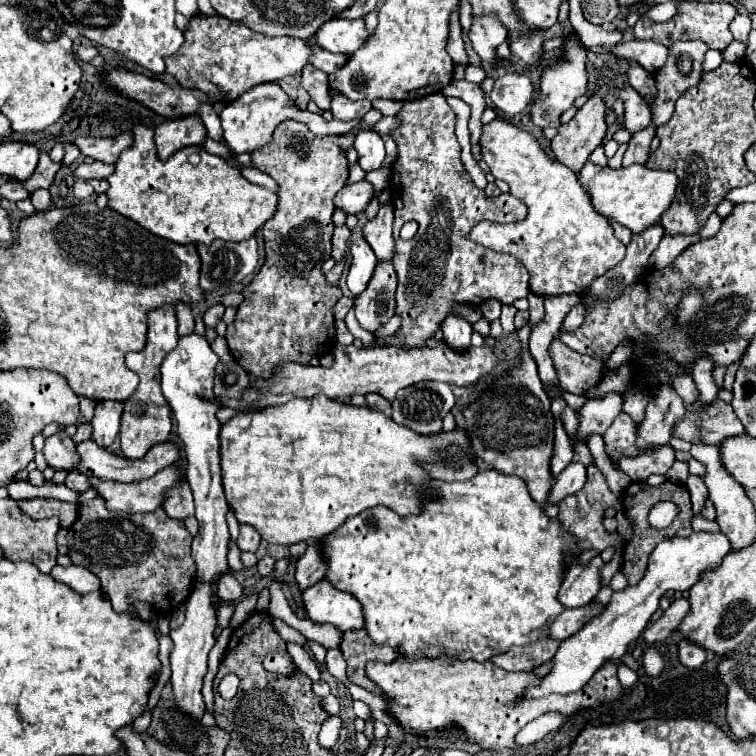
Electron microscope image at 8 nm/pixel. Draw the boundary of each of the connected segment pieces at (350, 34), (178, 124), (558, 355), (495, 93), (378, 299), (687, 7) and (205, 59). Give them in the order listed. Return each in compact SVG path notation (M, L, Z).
M335 18L323 24L323 28L319 28L315 38L317 38L317 44L329 52L353 54L367 42L369 32L365 28L363 18L357 18L357 20Z
M197 114L167 120L155 128L155 144L161 160L167 160L179 148L201 146L205 138L207 138L207 130Z
M554 338L549 346L561 388L573 394L585 394L603 376L603 360L597 356L587 356L573 352L559 338Z
M513 72L495 80L495 88L491 90L491 102L507 116L515 116L521 114L525 106L533 102L533 94L533 82L525 74Z
M377 264L375 276L363 294L355 298L355 314L361 328L375 334L395 314L397 274L393 264Z
M685 2L679 6L679 14L675 14L669 22L663 22L663 24L657 24L657 22L651 22L649 18L639 18L637 24L635 24L635 38L637 40L655 40L667 48L671 48L675 42L679 40L701 40L705 42L709 48L715 48L715 50L725 50L731 42L733 42L733 34L729 30L729 24L731 20L737 16L737 8L733 4L727 4L727 2L721 2L721 4L691 4L691 2Z
M197 14L191 18L191 26L185 32L187 44L183 52L177 52L167 60L167 72L183 88L197 88L213 100L235 100L249 88L275 82L293 76L303 70L307 60L313 56L313 40L303 38L273 38L249 30L243 22L229 22L221 16Z

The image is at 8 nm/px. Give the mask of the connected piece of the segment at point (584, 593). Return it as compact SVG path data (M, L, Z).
M595 556L587 566L573 562L565 574L563 586L559 590L559 602L567 608L577 608L589 604L601 590L601 566L605 562Z

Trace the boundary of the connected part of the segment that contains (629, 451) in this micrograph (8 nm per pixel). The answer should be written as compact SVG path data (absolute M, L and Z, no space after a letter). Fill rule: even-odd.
M619 414L615 418L615 422L611 424L611 428L603 434L605 440L605 452L613 462L619 462L621 456L627 458L635 458L641 454L651 454L655 452L659 446L649 446L649 448L639 448L637 446L637 434L639 434L641 424L637 424L635 420L631 420L629 414Z

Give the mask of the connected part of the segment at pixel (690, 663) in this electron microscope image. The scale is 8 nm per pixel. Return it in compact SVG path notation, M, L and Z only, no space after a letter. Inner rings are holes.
M685 638L679 642L679 660L683 666L699 668L705 662L705 656L707 656L707 652L699 644L685 640Z

